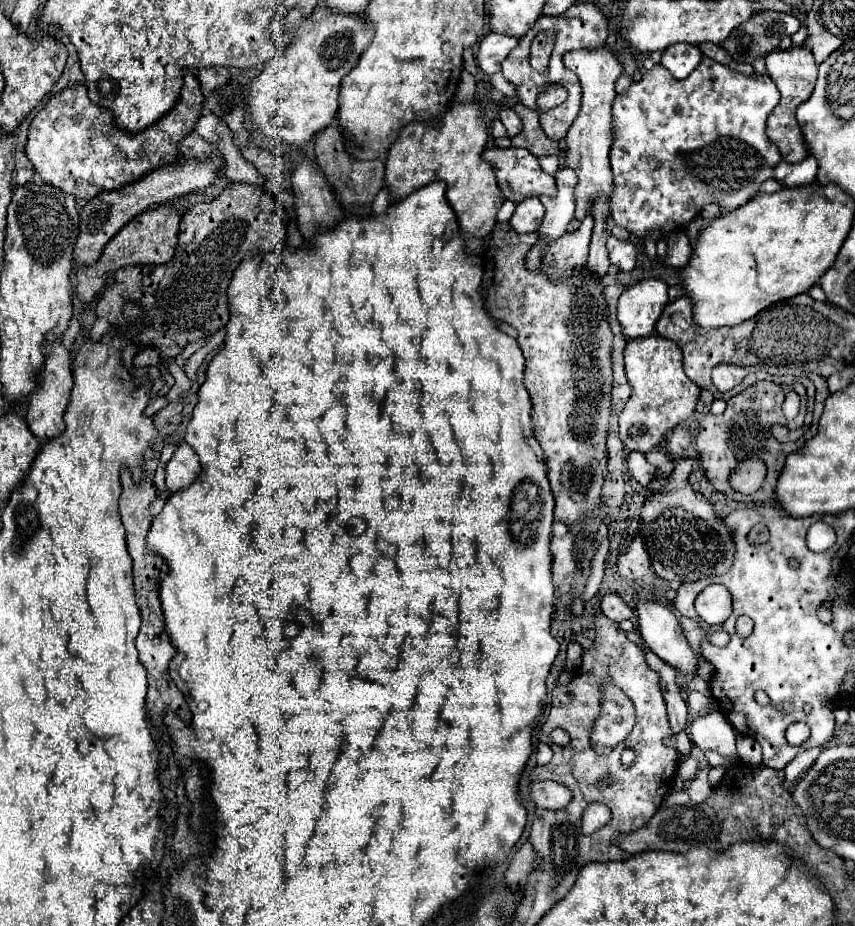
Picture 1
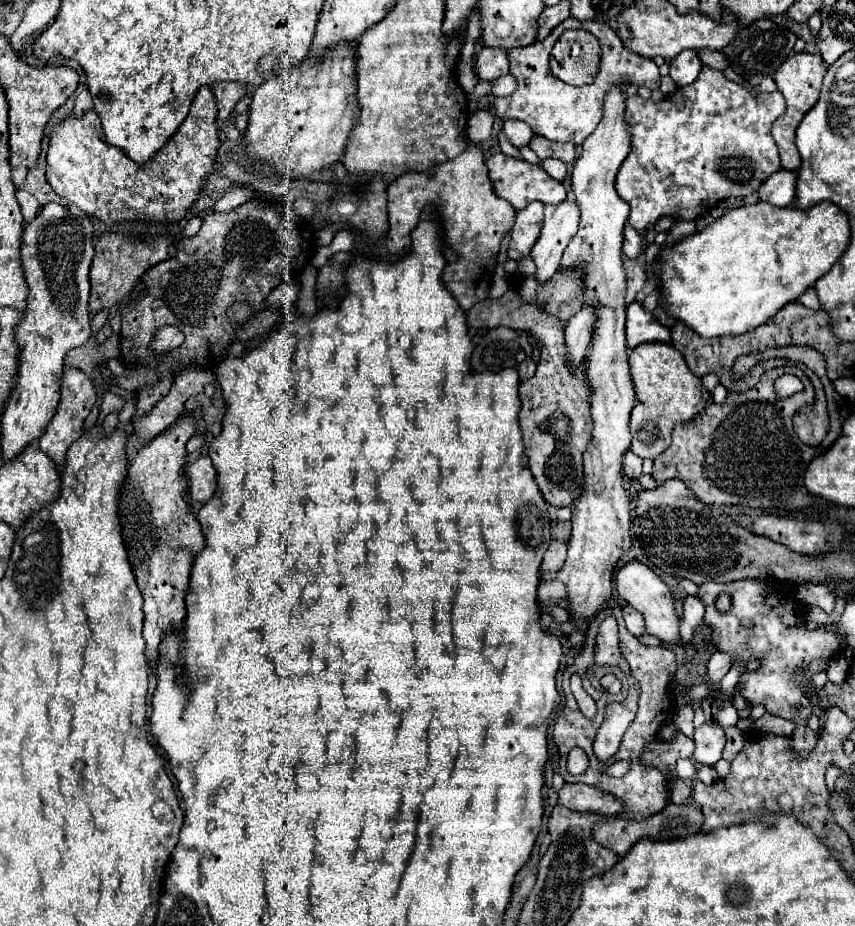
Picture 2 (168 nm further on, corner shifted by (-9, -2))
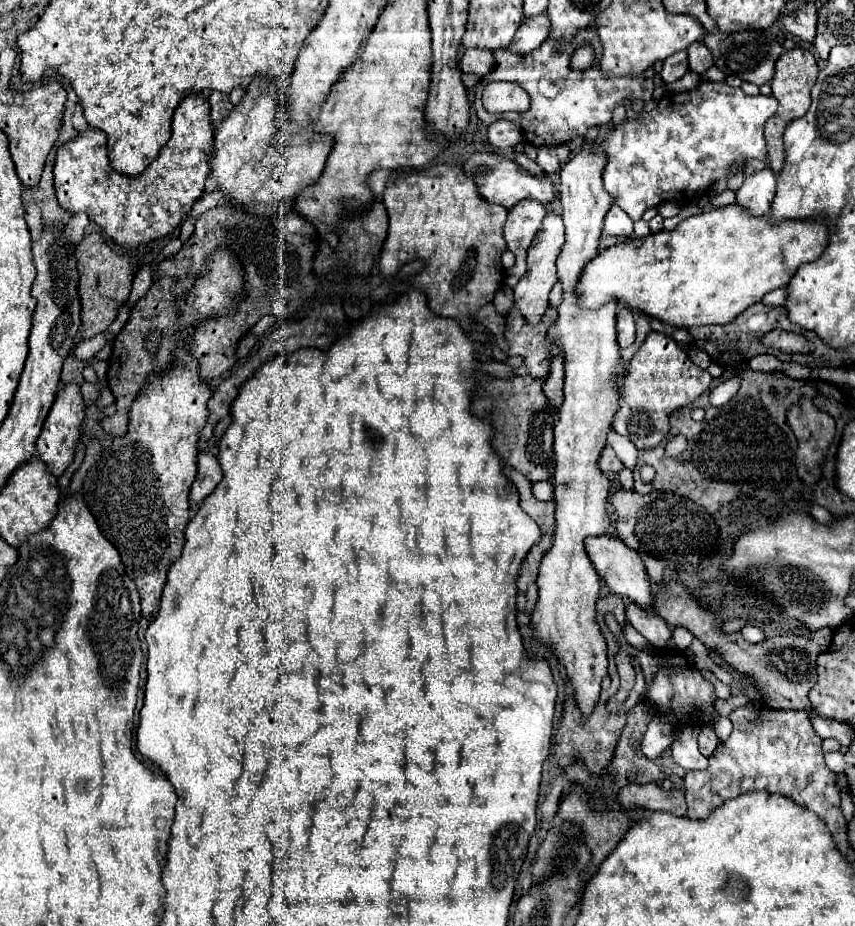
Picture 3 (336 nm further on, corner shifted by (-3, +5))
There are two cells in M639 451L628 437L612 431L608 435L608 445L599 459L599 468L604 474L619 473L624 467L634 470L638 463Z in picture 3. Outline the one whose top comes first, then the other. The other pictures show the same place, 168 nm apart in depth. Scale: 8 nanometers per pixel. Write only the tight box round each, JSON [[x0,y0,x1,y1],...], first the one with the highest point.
[[608,431,639,470],[598,445,624,474]]

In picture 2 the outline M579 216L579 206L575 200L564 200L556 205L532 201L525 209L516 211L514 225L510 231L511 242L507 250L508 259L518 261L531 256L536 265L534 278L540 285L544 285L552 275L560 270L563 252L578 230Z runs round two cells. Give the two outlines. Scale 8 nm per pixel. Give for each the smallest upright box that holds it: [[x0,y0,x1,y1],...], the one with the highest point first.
[[530,200,579,285],[507,201,544,260]]

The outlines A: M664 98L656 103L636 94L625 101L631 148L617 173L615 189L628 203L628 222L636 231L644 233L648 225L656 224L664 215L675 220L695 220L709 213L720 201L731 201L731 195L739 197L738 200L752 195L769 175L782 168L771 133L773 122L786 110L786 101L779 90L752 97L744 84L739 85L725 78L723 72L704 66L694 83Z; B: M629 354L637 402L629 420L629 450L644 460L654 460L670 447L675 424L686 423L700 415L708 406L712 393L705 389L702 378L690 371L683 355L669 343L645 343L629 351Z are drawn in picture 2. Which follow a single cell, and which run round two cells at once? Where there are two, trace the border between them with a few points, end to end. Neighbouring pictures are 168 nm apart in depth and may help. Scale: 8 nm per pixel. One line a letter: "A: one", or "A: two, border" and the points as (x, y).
A: one
B: one

